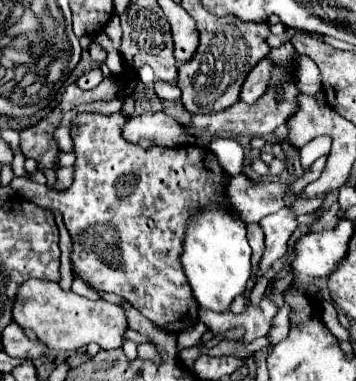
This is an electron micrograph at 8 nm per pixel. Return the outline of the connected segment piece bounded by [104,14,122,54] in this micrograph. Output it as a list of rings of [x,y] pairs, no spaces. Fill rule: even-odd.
[[[112,15],[110,18],[110,21],[108,22],[108,25],[104,28],[104,31],[111,37],[113,40],[113,46],[116,49],[116,51],[121,54],[120,52],[120,39],[122,36],[122,29],[121,29],[121,24],[120,24],[120,19],[119,16],[117,15]]]

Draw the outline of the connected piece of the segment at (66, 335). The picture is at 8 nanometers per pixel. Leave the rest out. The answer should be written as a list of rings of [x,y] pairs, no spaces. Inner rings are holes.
[[[32,279],[20,287],[20,299],[14,305],[14,321],[22,329],[32,329],[36,337],[50,349],[58,351],[78,351],[90,343],[100,345],[100,349],[118,349],[124,343],[128,331],[128,319],[122,307],[108,301],[90,301],[72,291],[62,291],[58,283]]]

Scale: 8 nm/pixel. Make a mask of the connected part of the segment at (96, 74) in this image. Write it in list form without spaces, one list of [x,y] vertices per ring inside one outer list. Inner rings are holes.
[[[92,69],[90,73],[82,75],[82,77],[76,81],[76,85],[78,85],[80,89],[94,89],[100,81],[102,81],[102,71],[100,71],[100,69]]]

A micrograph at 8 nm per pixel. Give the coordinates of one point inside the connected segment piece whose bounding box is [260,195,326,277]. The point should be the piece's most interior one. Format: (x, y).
(278, 227)

